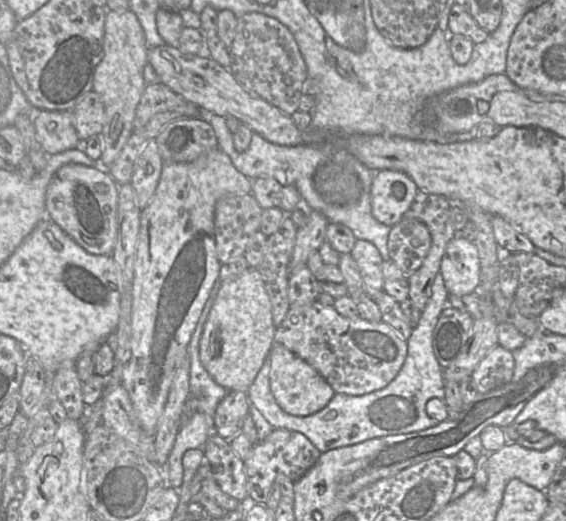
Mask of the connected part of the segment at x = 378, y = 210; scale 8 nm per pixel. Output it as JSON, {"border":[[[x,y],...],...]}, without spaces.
{"border":[[[382,169],[377,171],[371,186],[373,217],[392,227],[408,210],[419,189],[405,173]]]}

